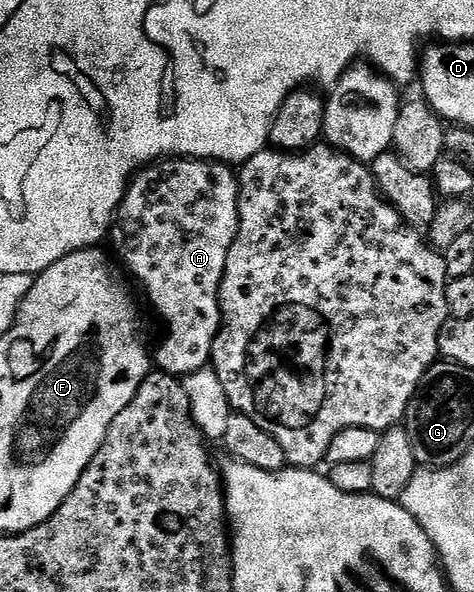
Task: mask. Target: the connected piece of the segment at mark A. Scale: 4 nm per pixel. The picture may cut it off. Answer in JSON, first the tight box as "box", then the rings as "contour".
{"box":[111,158,239,378],"contour":[[[166,158],[140,169],[129,181],[129,188],[117,207],[111,229],[112,251],[115,256],[117,251],[116,259],[130,277],[133,275],[137,279],[150,306],[165,323],[165,333],[155,344],[155,368],[158,372],[184,378],[212,361],[215,338],[221,329],[221,279],[239,226],[237,177],[238,173],[227,164],[212,160]]]}

